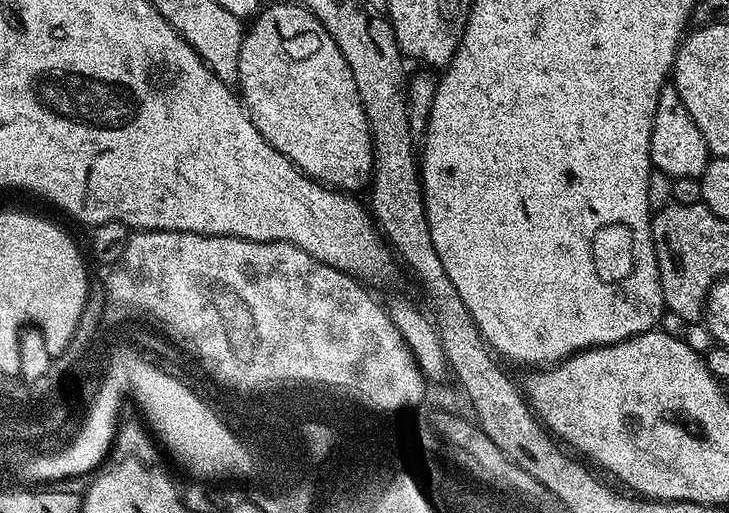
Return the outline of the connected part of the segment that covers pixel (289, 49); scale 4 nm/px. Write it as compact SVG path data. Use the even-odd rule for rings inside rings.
M295 2L272 4L268 9L266 8L247 25L242 50L238 54L238 95L244 107L248 109L248 116L254 122L254 126L258 126L258 134L262 134L262 138L266 138L266 142L270 142L270 146L274 146L274 150L278 150L278 154L286 157L295 168L299 168L313 180L319 180L321 184L329 185L333 189L349 194L359 193L359 188L363 184L365 187L372 178L372 135L366 110L362 106L362 98L358 94L358 86L354 82L354 74L350 74L350 66L346 66L346 58L342 58L342 50L338 50L334 38L326 34L322 22L318 22L318 18L310 14L310 10L298 6Z

